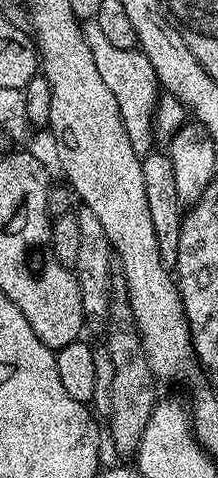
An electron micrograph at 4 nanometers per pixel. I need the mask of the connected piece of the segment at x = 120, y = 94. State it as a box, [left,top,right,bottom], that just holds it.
[83,22,159,154]

